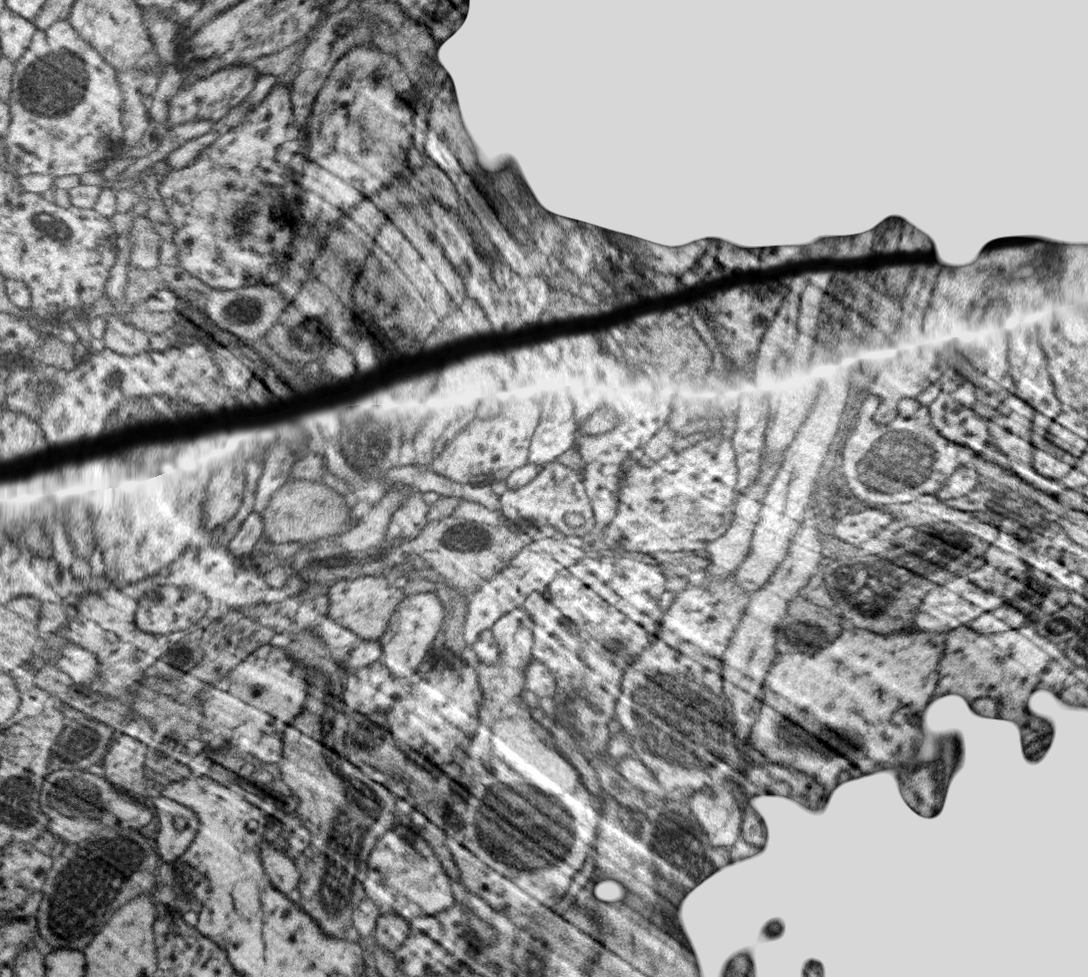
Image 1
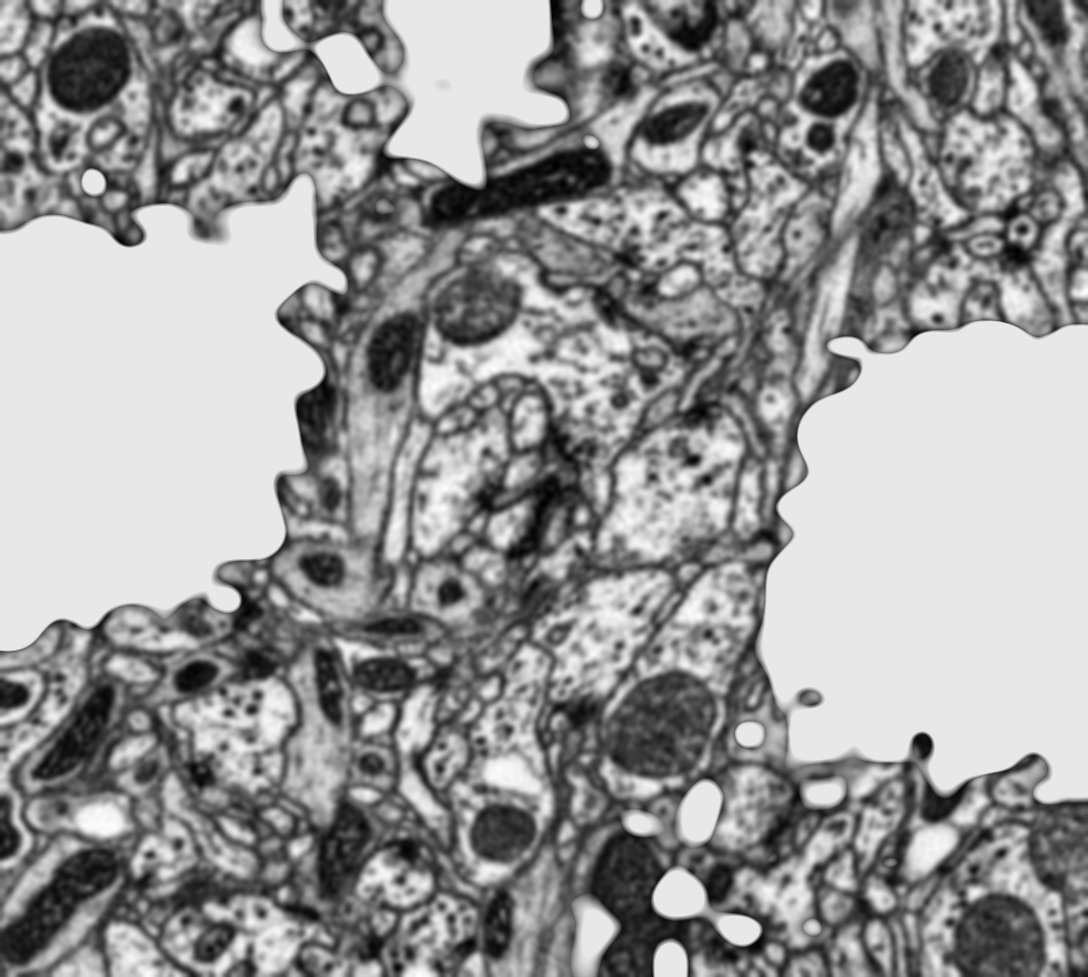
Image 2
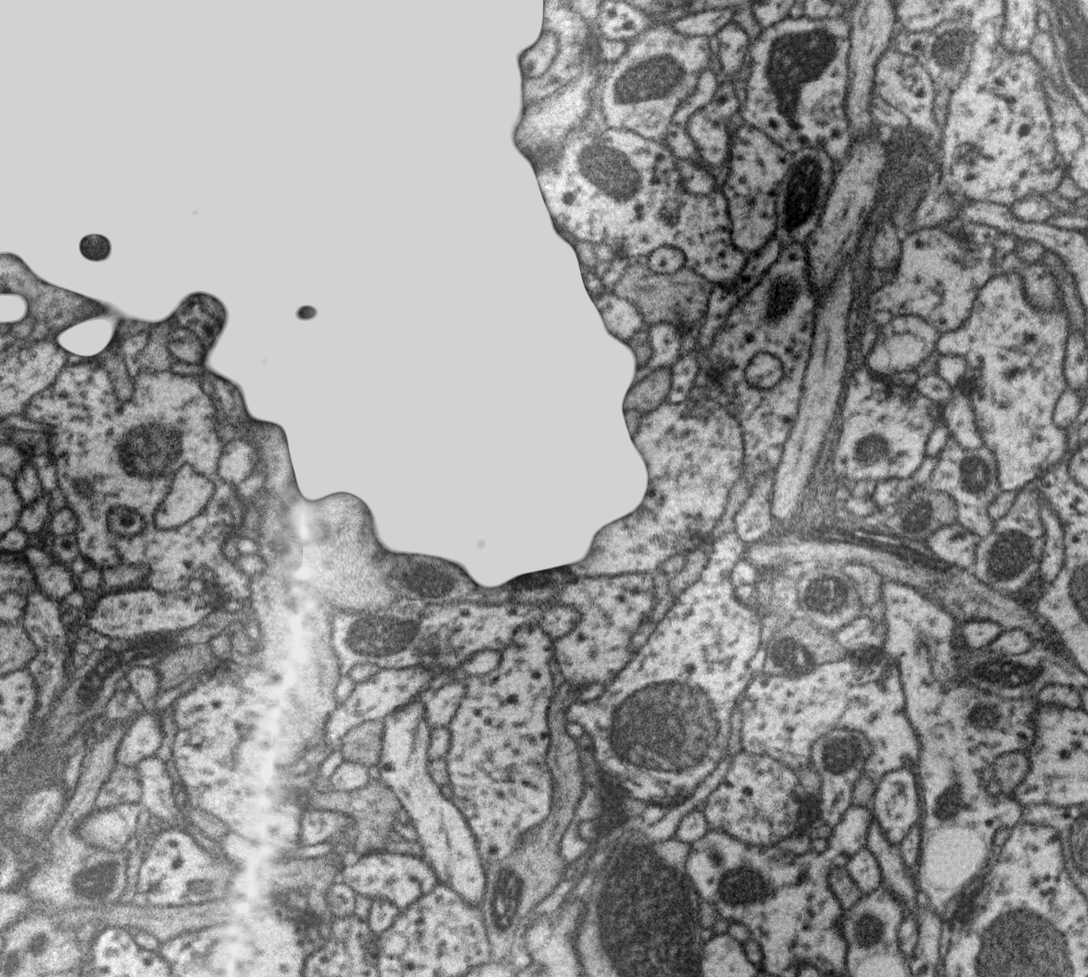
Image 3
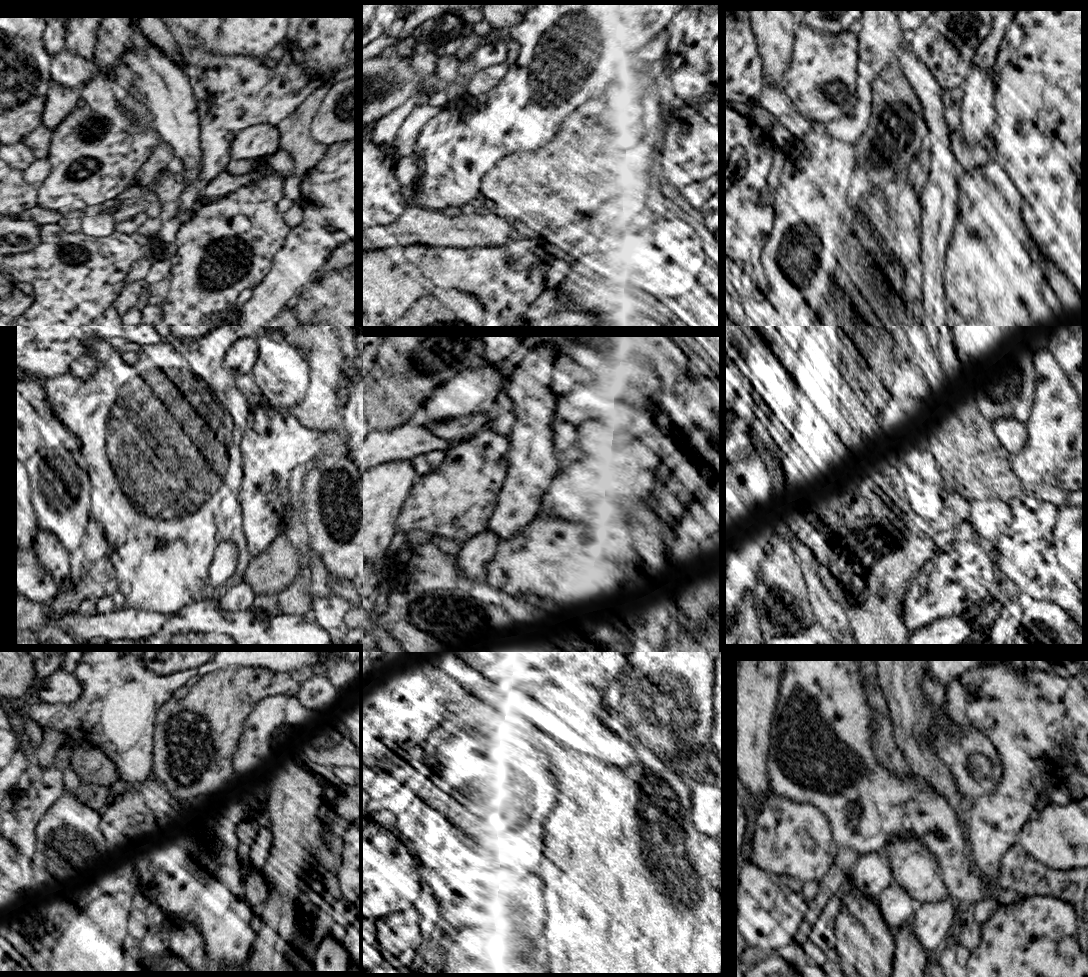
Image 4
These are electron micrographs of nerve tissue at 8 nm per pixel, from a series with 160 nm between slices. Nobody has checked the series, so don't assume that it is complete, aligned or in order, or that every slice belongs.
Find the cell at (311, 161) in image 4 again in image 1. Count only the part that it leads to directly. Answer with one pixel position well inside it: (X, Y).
(281, 63)

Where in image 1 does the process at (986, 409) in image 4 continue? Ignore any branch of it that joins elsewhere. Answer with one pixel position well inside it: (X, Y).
(1070, 434)

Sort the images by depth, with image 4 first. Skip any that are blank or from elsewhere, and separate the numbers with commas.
4, 1, 2, 3

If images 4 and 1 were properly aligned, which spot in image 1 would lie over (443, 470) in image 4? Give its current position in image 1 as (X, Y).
(494, 419)

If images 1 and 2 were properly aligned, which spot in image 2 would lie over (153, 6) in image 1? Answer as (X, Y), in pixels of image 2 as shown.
(182, 1)

